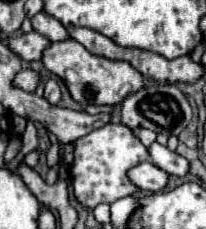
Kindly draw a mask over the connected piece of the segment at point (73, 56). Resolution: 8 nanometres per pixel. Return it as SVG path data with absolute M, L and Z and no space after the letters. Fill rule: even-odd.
M75 39L51 43L51 47L45 49L43 65L51 73L59 75L65 81L71 97L77 103L81 103L81 105L109 105L109 107L115 107L115 105L119 105L123 101L121 89L125 85L129 85L131 91L139 91L139 89L145 87L145 77L131 63L125 63L125 61L109 61L105 57L91 55Z

